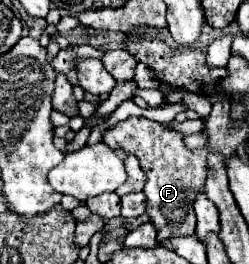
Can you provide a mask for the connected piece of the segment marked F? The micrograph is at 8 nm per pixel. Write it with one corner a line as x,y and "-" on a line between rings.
128,117
114,127
110,127
110,135
102,135
102,143
110,149
122,149
138,157
142,171
148,175
144,193
148,197
146,213
150,221
158,229
158,241
178,237
178,235
194,235
196,215
192,211
192,199
196,191
204,193
204,179
208,175
208,151
204,147
188,149
184,145
184,137
172,129
172,125
156,123
146,117

